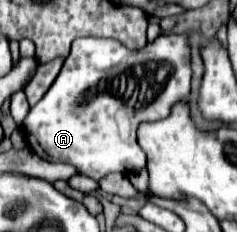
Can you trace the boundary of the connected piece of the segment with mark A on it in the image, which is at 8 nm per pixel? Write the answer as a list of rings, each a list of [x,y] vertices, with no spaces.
[[[159,35],[143,49],[131,51],[119,39],[111,37],[79,37],[71,45],[71,53],[65,65],[43,95],[43,99],[31,107],[21,127],[31,141],[31,149],[47,161],[61,161],[73,165],[81,175],[103,179],[109,173],[129,175],[135,169],[143,169],[147,163],[145,151],[137,143],[137,127],[143,121],[165,119],[171,107],[189,97],[191,67],[189,67],[189,45],[185,35]]]

